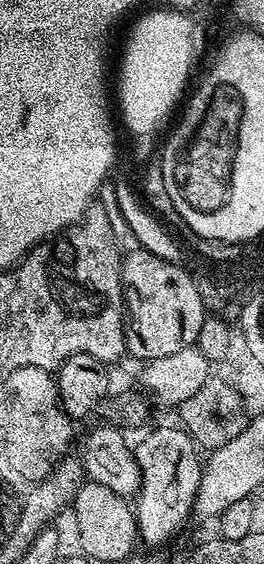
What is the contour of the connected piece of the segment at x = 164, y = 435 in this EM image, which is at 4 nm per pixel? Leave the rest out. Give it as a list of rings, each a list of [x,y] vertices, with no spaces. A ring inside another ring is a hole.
[[[166,426],[163,428],[163,430],[152,431],[151,434],[143,440],[142,450],[140,446],[140,449],[136,454],[138,463],[142,468],[142,487],[138,489],[138,493],[136,495],[136,517],[138,520],[138,537],[143,543],[147,542],[148,545],[154,546],[157,544],[157,542],[162,542],[165,540],[165,538],[172,537],[173,534],[176,533],[177,530],[185,524],[186,517],[191,517],[194,508],[194,501],[198,495],[198,489],[200,488],[200,480],[202,479],[202,467],[204,465],[203,459],[201,457],[198,459],[198,453],[200,453],[199,447],[193,442],[193,440],[191,440],[189,434],[187,434],[186,431],[181,428],[175,428],[175,430],[173,430],[172,427]]]

